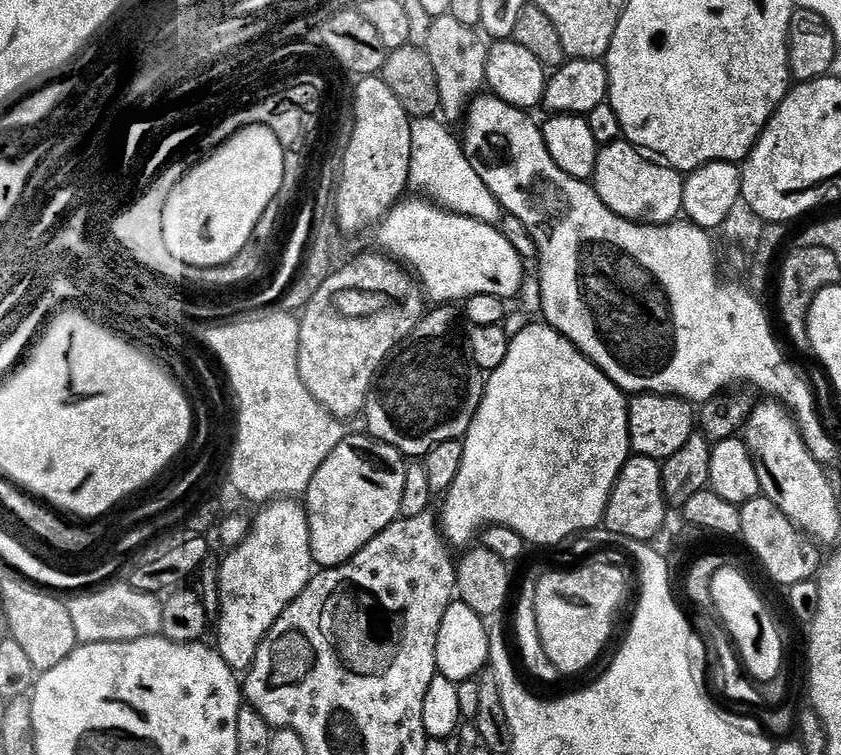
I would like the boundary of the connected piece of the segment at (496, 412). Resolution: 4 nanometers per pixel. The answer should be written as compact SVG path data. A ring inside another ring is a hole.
M529 322L519 334L509 339L506 359L502 361L502 366L498 366L498 370L494 370L487 377L484 397L478 406L478 414L474 414L474 422L462 438L464 441L462 470L458 470L458 478L454 478L450 490L443 497L444 509L438 512L438 523L444 533L445 541L453 549L467 549L475 541L472 540L475 536L477 539L483 529L494 524L506 526L510 530L518 530L518 534L522 534L522 538L529 545L560 544L567 536L572 536L575 532L584 532L587 528L599 529L614 482L622 466L628 461L632 447L628 433L629 397L621 392L614 382L610 382L610 378L606 378L606 374L602 374L602 370L594 366L594 362L590 362L590 358L586 358L582 350L578 350L578 346L571 344L563 334L551 328L547 322L539 323Z

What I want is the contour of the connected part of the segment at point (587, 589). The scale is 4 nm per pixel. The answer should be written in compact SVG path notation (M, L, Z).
M572 566L569 572L548 572L537 579L538 594L534 594L534 610L538 614L538 634L542 638L542 650L546 650L546 658L554 662L556 669L565 677L576 676L584 672L600 656L600 651L608 644L612 636L612 623L616 620L616 611L626 596L622 582L618 582L618 574L606 570L594 570Z

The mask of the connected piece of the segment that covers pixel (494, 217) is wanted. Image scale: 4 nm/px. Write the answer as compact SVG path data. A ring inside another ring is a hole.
M422 116L413 119L412 122L412 149L410 150L410 174L408 175L408 183L413 189L417 188L417 193L423 194L425 197L431 198L441 208L447 208L449 212L456 212L460 216L469 216L483 224L499 225L502 220L502 209L498 201L494 198L494 194L490 194L490 190L486 186L486 182L482 182L482 178L478 174L478 170L474 170L472 161L468 159L468 155L464 153L463 143L448 128L449 125L443 119L436 116Z

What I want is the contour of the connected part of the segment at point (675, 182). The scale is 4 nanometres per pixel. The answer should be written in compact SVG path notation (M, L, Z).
M623 138L605 144L597 151L596 169L591 179L596 193L610 211L627 220L635 220L637 224L671 224L679 221L684 211L684 182L685 177L675 168L649 158L635 144Z

